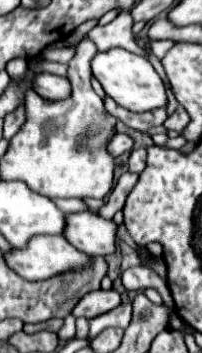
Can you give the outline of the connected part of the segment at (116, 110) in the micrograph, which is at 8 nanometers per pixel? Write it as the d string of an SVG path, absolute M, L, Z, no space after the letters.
M105 98L105 108L107 108L107 112L111 112L111 116L115 116L123 124L127 124L139 132L145 132L153 126L159 126L167 118L167 106L155 108L155 112L131 112L127 108L117 106L111 98Z

